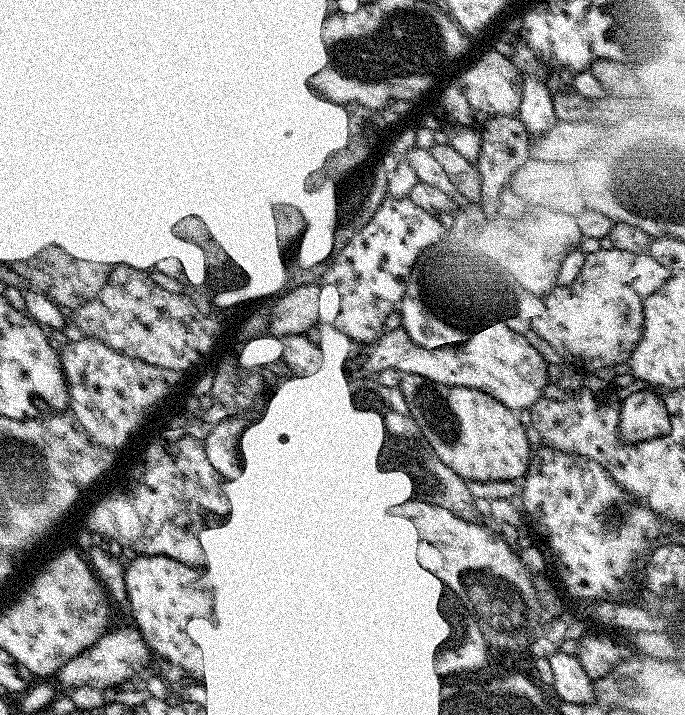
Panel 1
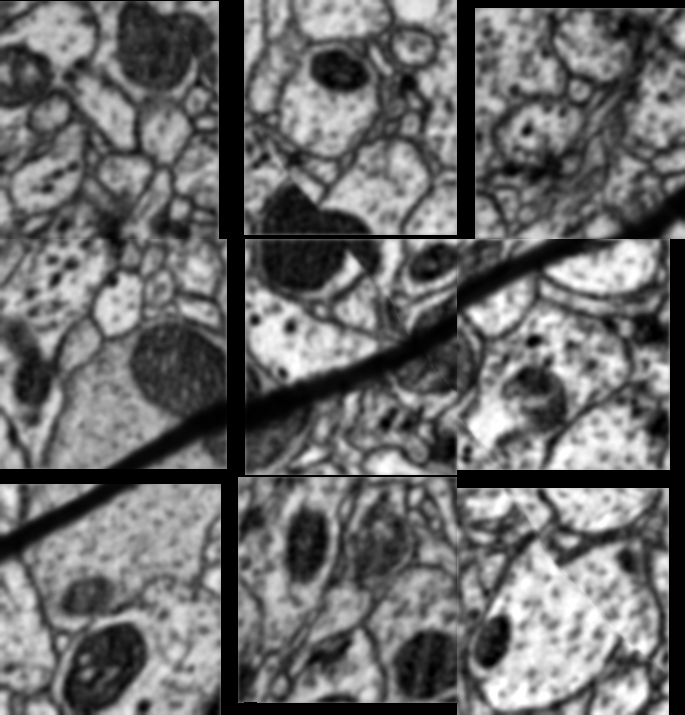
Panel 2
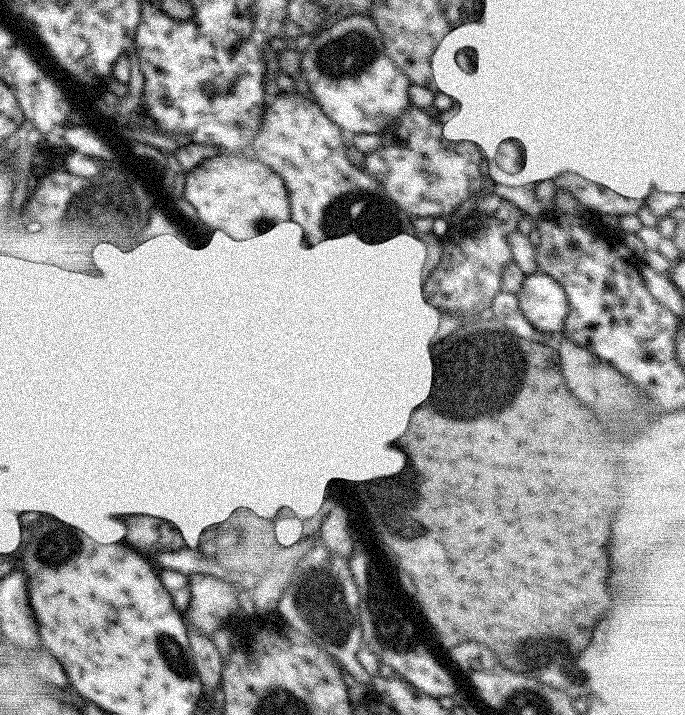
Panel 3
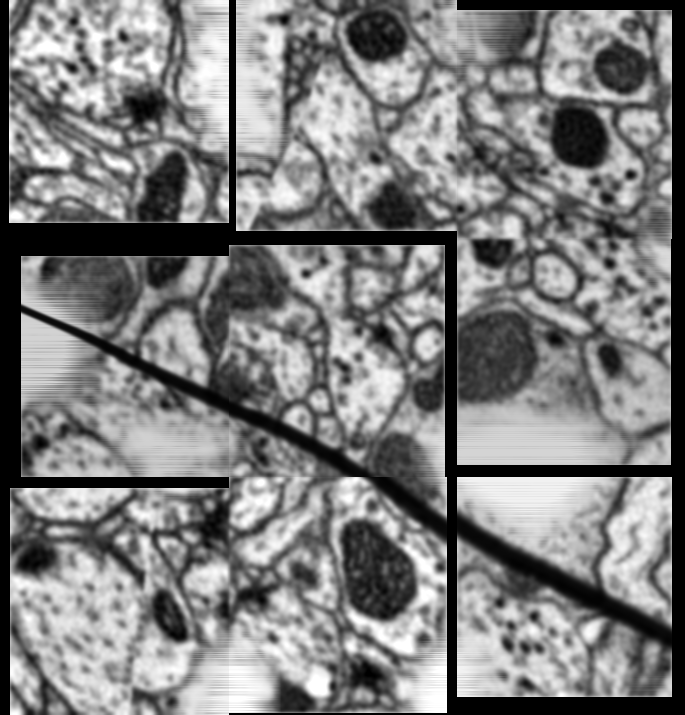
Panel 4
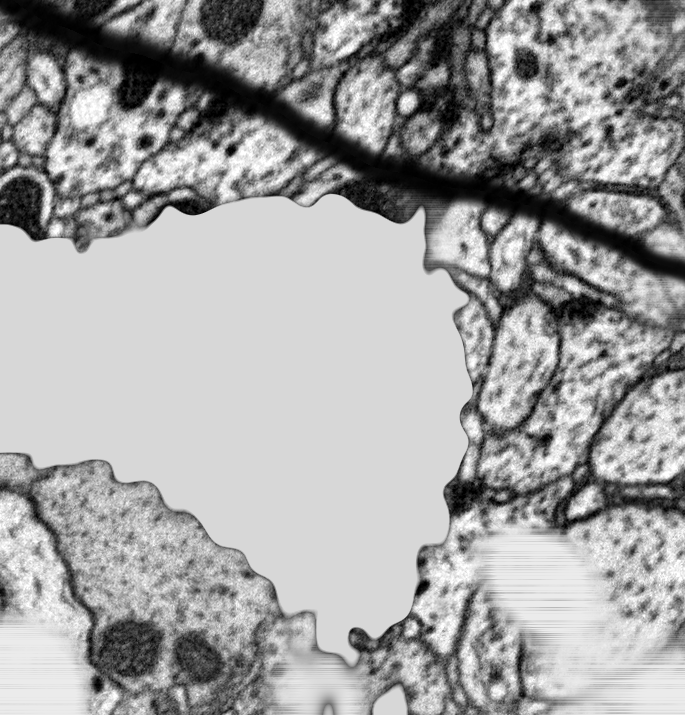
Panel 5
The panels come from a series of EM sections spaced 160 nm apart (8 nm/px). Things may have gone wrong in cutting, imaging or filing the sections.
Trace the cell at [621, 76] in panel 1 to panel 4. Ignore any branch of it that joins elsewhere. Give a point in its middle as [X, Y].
[642, 126]

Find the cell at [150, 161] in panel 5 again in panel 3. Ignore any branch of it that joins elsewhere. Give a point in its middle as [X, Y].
[429, 172]

